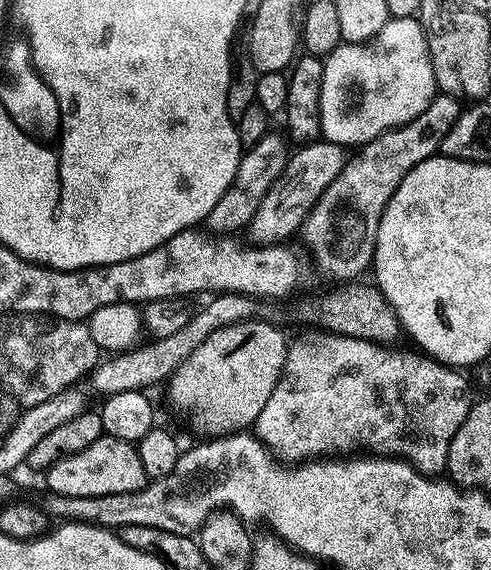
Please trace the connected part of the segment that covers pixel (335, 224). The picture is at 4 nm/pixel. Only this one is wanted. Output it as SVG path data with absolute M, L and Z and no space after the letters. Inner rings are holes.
M438 94L423 114L401 128L392 128L379 138L360 145L354 151L357 153L346 159L335 182L323 190L319 202L315 202L301 225L300 235L305 236L306 246L313 251L313 260L319 271L326 272L333 282L353 282L370 271L379 222L387 202L391 202L391 194L399 190L399 182L403 182L419 162L438 155L447 130L455 126L462 111L463 104L458 97Z

